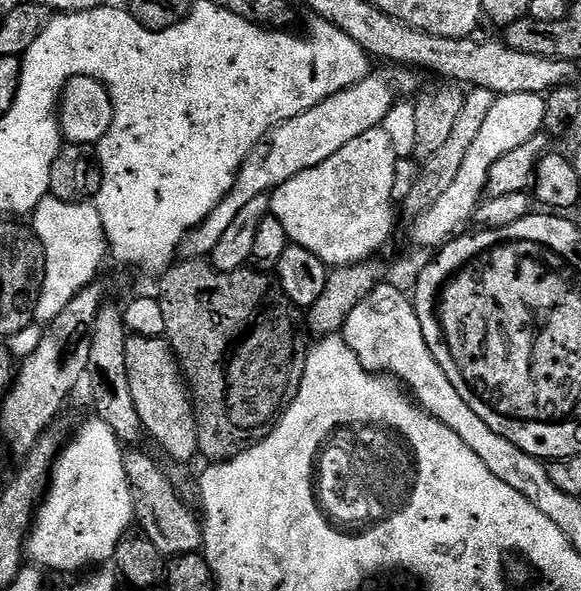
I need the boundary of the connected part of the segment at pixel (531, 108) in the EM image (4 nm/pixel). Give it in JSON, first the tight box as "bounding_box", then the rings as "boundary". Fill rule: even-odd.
{"bounding_box":[414,93,546,246],"boundary":[[[540,93],[495,96],[491,110],[488,111],[484,125],[480,128],[480,133],[476,135],[475,142],[469,149],[459,175],[453,180],[452,187],[444,192],[441,199],[442,221],[422,219],[417,222],[419,225],[414,229],[416,239],[414,241],[419,246],[441,246],[451,240],[450,230],[455,229],[454,225],[459,225],[461,221],[475,216],[490,183],[492,163],[496,163],[496,159],[500,159],[500,155],[508,155],[508,151],[516,151],[516,147],[520,147],[520,143],[528,143],[528,139],[543,132],[545,107],[546,98]],[[478,200],[480,201],[478,202]]]}

